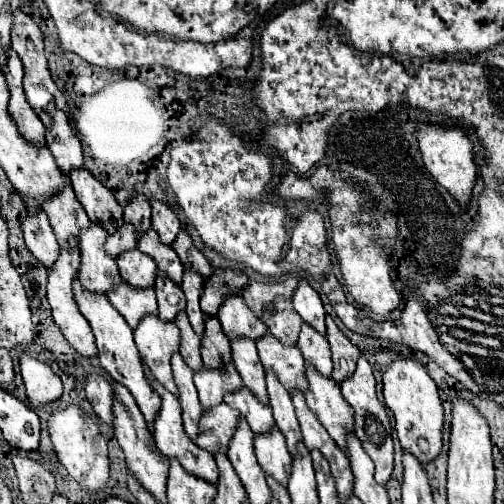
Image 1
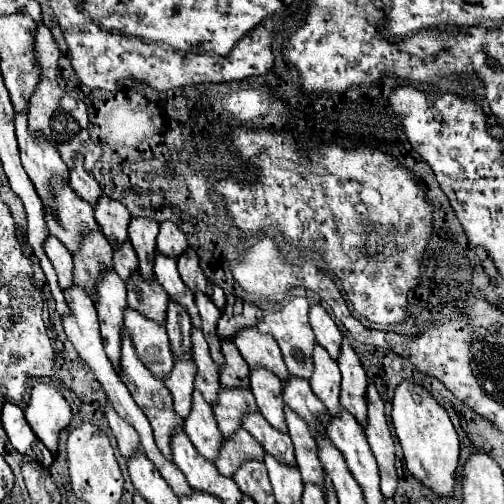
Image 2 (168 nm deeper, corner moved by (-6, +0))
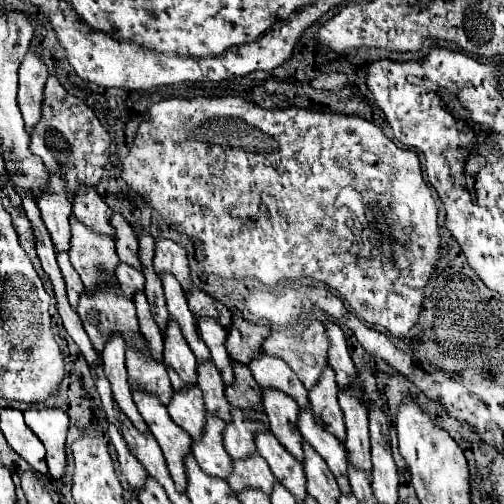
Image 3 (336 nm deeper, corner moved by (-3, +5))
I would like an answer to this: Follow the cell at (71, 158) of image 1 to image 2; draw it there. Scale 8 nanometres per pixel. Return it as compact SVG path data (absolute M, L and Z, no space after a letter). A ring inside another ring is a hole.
M76 155L74 157L74 163L70 167L70 185L72 189L82 197L86 199L90 205L94 205L98 201L98 197L102 195L102 189L100 185L96 183L96 179L92 177L92 173L88 173L84 169L84 159L82 155Z

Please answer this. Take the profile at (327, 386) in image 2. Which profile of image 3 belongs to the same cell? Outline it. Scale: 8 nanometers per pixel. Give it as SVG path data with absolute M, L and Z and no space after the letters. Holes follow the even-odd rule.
M327 366L317 386L309 392L309 400L313 406L313 414L317 414L317 422L321 422L325 430L331 430L331 434L339 442L345 442L345 422L337 404L337 392L339 388L335 382L335 372L331 366Z

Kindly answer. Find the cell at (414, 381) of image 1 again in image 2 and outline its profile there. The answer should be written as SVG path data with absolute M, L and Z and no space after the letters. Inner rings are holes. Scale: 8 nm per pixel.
M404 379L396 387L392 399L392 425L402 445L404 463L408 471L416 479L420 479L426 487L430 487L436 495L448 497L454 487L460 441L446 409L436 403L436 399L430 395L430 391L424 385L416 383L414 379Z

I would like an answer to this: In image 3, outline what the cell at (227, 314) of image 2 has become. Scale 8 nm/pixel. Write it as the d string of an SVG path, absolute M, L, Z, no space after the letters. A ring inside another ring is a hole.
M233 314L233 326L229 328L229 334L227 334L229 356L239 364L249 366L249 358L253 358L257 350L261 350L263 340L269 334L271 334L269 326L247 324L247 320Z

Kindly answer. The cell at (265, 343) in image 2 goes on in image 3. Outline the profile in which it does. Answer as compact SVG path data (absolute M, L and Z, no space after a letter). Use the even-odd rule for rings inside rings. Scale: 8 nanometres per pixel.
M261 352L257 358L251 360L249 370L253 372L253 378L261 388L281 390L283 394L289 394L299 406L305 406L305 402L309 402L305 386L283 360Z

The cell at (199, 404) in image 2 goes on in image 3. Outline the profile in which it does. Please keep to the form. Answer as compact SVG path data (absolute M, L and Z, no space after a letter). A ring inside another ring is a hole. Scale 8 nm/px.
M207 414L203 438L199 442L193 442L193 456L205 474L225 480L225 474L233 470L233 460L229 454L225 454L221 430L225 430L225 422L213 414Z

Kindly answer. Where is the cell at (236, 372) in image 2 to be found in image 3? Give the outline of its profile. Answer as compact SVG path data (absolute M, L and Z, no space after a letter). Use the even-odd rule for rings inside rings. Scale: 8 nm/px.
M233 364L235 370L235 382L233 386L225 388L227 400L233 408L243 408L243 410L261 410L261 386L257 386L253 374L249 374L247 366Z

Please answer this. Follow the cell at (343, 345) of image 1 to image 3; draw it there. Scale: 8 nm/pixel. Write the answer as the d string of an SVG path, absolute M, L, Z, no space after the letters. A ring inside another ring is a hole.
M341 390L339 392L339 406L345 416L347 426L347 440L345 450L347 458L357 470L365 470L371 478L371 452L369 452L369 420L367 408L357 400L357 390Z

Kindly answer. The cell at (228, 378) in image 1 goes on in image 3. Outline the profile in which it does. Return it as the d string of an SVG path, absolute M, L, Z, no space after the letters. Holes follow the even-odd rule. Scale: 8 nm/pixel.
M233 408L231 416L233 416L233 420L227 424L225 436L223 436L227 454L233 460L241 460L241 458L249 458L249 454L257 454L253 438L261 430L269 428L267 414Z

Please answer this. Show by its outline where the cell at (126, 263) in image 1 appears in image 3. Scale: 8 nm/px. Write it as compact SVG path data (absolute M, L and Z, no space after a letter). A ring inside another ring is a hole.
M137 292L137 294L135 294L135 306L137 306L139 328L141 328L141 334L143 334L145 342L147 342L149 348L153 350L153 356L155 356L157 360L163 360L163 336L161 336L161 330L157 328L153 316L151 316L149 302L147 302L147 298L145 298L143 292Z

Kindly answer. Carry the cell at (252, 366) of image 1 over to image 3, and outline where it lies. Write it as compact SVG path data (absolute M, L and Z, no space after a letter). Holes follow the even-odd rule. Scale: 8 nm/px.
M263 390L263 406L271 422L269 430L301 462L303 438L297 434L297 402L279 390Z

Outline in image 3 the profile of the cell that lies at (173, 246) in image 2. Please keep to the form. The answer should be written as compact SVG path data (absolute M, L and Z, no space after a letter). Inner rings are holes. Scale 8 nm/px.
M159 240L155 248L155 258L153 258L155 272L159 276L171 274L179 280L183 292L191 290L191 278L189 278L189 264L187 264L187 252L171 242L171 240Z

